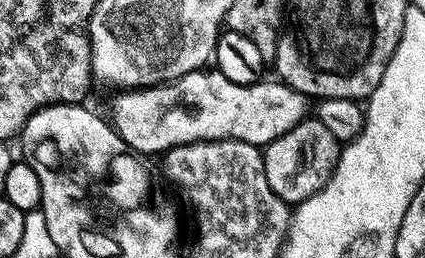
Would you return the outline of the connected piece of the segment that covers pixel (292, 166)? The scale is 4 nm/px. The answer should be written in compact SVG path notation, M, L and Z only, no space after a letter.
M317 118L301 120L288 134L276 138L265 145L262 161L264 174L268 178L268 186L283 202L291 206L302 203L302 194L316 194L322 187L320 182L330 178L338 164L340 155L340 141L334 137L328 126Z

